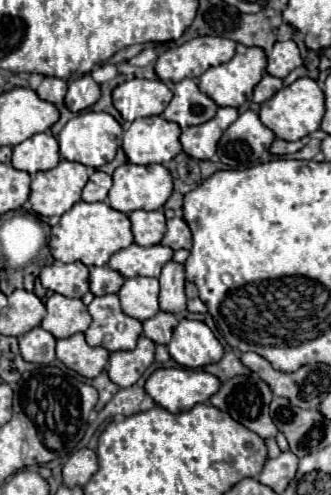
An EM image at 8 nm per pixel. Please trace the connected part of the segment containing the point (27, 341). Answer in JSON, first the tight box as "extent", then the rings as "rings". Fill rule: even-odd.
{"extent":[19,328,55,364],"rings":[[[33,328],[27,334],[19,338],[19,348],[21,356],[27,362],[37,362],[37,364],[49,364],[55,360],[55,336],[49,334],[43,328]]]}

